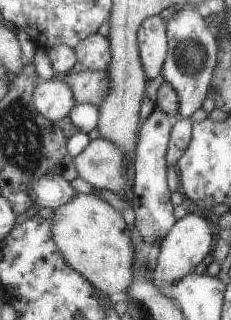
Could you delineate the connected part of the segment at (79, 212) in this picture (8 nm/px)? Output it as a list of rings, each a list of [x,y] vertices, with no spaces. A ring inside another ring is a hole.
[[[77,194],[72,200],[55,209],[50,221],[53,223],[54,241],[65,260],[86,276],[94,287],[101,289],[108,296],[130,289],[134,281],[134,230],[124,223],[120,211],[112,209],[112,205],[94,194]]]

